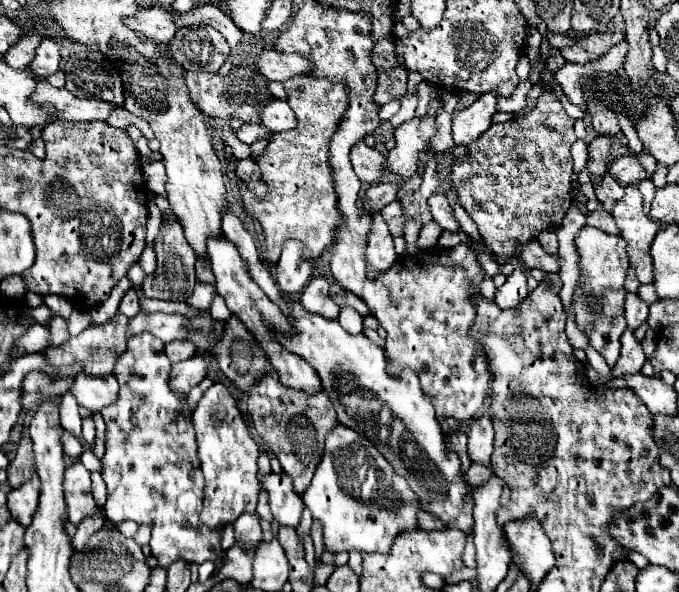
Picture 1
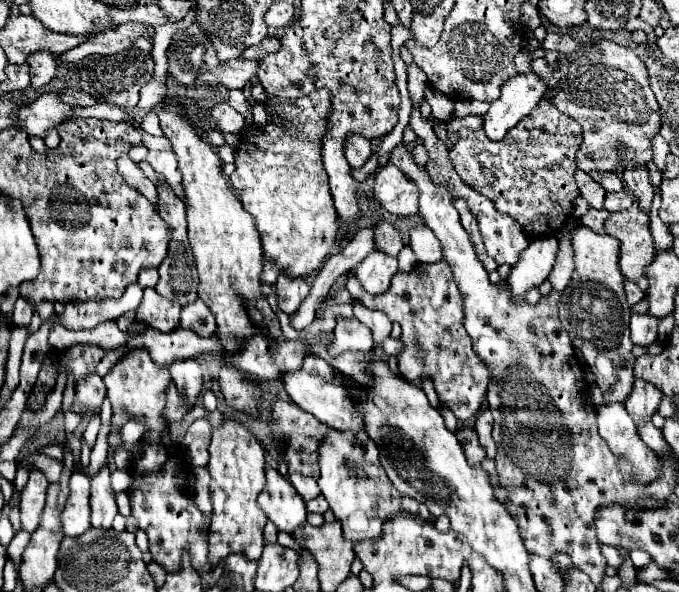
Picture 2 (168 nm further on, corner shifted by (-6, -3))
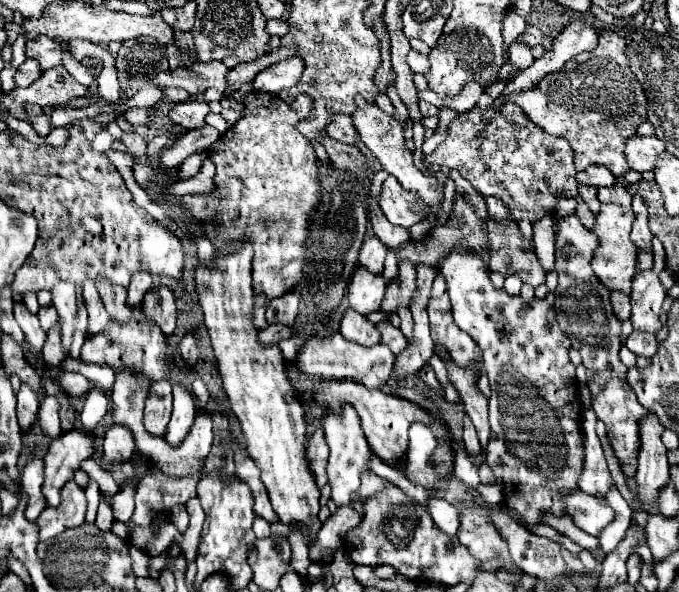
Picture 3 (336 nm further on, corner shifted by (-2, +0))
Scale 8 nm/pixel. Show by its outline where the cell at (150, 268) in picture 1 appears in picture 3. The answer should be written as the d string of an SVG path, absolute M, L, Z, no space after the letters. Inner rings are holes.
M135 272L135 276L131 278L131 282L129 282L129 286L127 286L127 290L129 290L127 304L133 306L133 308L135 308L137 304L141 304L145 292L147 292L151 286L153 286L151 274L147 274L147 272Z

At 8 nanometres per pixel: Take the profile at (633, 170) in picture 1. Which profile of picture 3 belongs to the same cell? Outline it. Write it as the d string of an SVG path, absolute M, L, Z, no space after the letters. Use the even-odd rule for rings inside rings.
M589 166L583 172L577 172L575 180L577 180L577 184L587 184L587 186L593 186L593 188L601 188L601 186L611 186L615 182L615 176L603 166Z

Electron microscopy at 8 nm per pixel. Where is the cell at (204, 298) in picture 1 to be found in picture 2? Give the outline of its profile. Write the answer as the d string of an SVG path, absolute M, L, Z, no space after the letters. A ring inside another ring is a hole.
M197 299L195 303L181 309L181 327L195 329L199 335L207 337L215 333L215 317L211 315L211 309Z

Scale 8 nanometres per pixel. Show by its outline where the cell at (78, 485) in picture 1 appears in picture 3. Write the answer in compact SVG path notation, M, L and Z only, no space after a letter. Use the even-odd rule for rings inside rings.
M71 480L61 490L61 504L57 508L45 508L39 518L39 540L49 540L65 532L67 528L79 528L85 520L87 498L85 492Z

